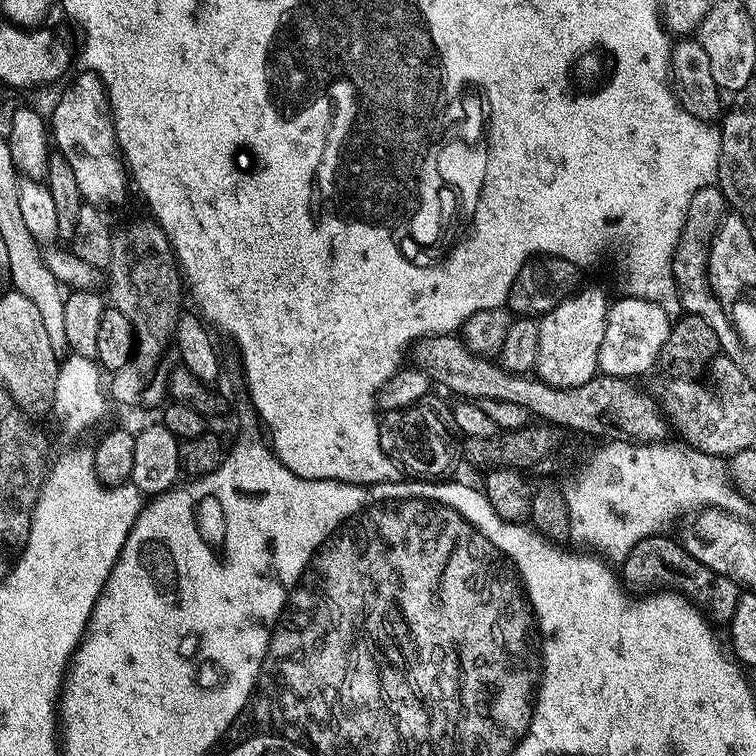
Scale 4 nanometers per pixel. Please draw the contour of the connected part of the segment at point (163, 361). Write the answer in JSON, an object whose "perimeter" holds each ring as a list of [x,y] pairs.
{"perimeter":[[[147,219],[128,220],[112,228],[112,260],[106,269],[107,295],[111,307],[126,314],[134,337],[132,357],[126,366],[122,366],[122,370],[110,376],[111,399],[128,408],[148,408],[156,403],[159,405],[165,399],[168,378],[178,364],[176,327],[182,315],[182,273],[172,243],[162,226],[155,219]]]}

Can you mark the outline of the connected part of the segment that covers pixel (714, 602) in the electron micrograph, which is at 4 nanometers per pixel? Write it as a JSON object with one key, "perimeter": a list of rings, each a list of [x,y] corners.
{"perimeter":[[[665,534],[647,536],[630,550],[630,554],[622,561],[622,576],[629,585],[652,584],[648,586],[667,586],[669,589],[683,593],[693,603],[700,605],[705,613],[708,613],[714,620],[731,621],[734,610],[738,606],[742,588],[729,576],[718,574],[710,570],[710,566],[702,566],[698,558],[694,558],[680,545],[679,539],[672,540]]]}

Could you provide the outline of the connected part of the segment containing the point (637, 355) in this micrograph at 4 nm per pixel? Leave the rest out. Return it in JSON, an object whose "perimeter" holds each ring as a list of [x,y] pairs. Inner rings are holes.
{"perimeter":[[[621,295],[621,300],[613,299],[608,305],[606,318],[606,334],[602,334],[602,346],[598,350],[598,369],[606,376],[626,376],[641,378],[651,368],[657,367],[662,346],[666,346],[666,338],[670,334],[673,321],[668,320],[669,309],[662,304],[655,304],[637,296]]]}

